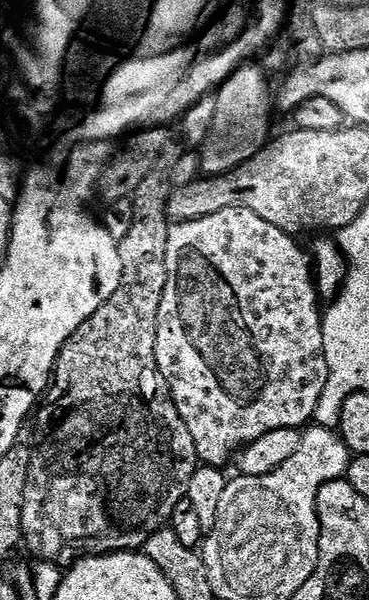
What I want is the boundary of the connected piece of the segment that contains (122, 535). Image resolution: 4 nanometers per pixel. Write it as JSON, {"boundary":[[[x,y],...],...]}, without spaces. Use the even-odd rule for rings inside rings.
{"boundary":[[[161,165],[154,166],[147,177],[139,184],[139,189],[132,195],[133,208],[135,209],[135,221],[127,237],[118,246],[119,261],[121,262],[121,280],[119,289],[111,293],[111,297],[97,310],[79,329],[73,334],[65,345],[59,357],[57,366],[53,369],[51,386],[47,391],[47,398],[40,404],[36,412],[37,427],[35,426],[35,450],[33,452],[33,464],[29,474],[29,484],[25,494],[25,512],[23,513],[23,536],[24,546],[30,547],[41,559],[49,563],[65,563],[72,565],[78,559],[92,557],[94,555],[115,555],[118,551],[140,552],[146,541],[156,533],[164,531],[170,526],[173,518],[173,510],[180,503],[186,502],[189,494],[191,479],[195,477],[199,460],[195,441],[183,421],[179,417],[179,409],[173,400],[173,394],[169,391],[167,381],[159,369],[159,361],[155,357],[155,345],[157,344],[157,326],[159,325],[159,305],[163,305],[163,293],[167,289],[167,241],[171,220],[167,214],[169,197],[171,194],[171,175]]]}

